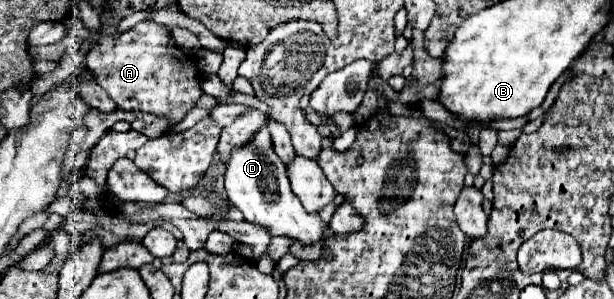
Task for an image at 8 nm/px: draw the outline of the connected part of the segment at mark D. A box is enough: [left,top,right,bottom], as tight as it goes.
[225,128,325,244]

